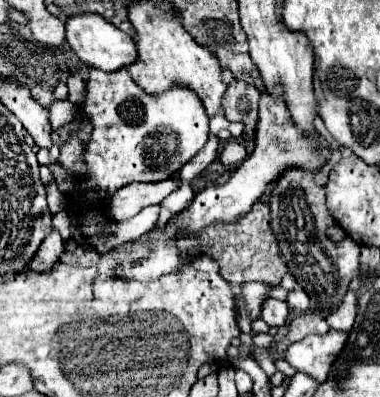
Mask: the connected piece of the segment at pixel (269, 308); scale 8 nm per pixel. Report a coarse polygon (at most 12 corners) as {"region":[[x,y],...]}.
{"region":[[268,298],[262,308],[262,320],[268,326],[288,322],[288,306]]}

